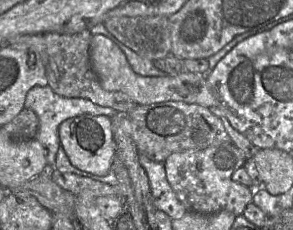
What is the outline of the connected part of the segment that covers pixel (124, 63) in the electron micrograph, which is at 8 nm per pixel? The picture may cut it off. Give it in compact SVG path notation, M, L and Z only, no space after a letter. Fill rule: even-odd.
M93 35L91 38L90 61L103 89L111 92L122 92L137 105L181 101L199 104L207 108L217 106L217 100L207 83L206 75L182 72L176 76L139 76L132 70L123 51L102 35Z

